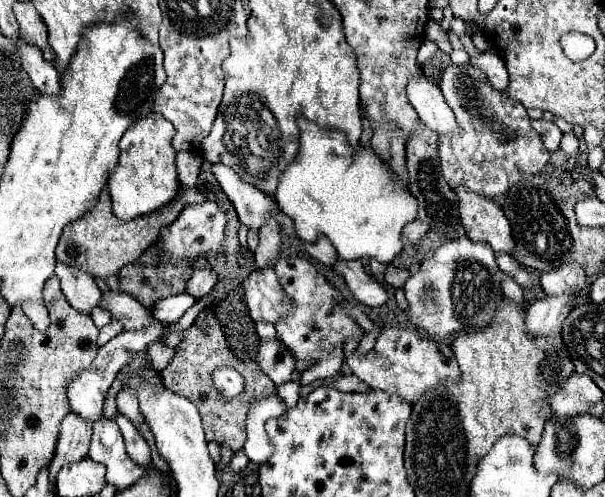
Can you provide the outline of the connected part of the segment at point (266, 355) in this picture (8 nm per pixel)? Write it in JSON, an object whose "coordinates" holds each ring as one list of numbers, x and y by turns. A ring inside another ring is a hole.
{"coordinates":[[277,338,261,340,257,350,257,364,273,380,275,386,281,386,293,380,295,356]]}

